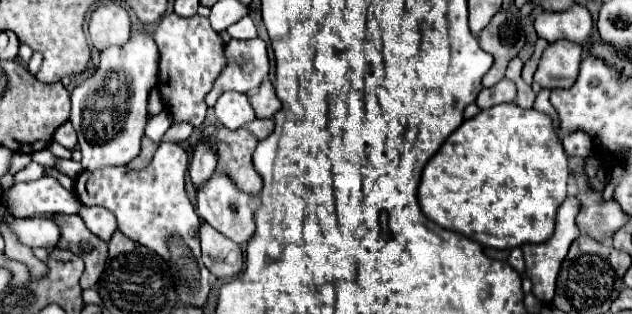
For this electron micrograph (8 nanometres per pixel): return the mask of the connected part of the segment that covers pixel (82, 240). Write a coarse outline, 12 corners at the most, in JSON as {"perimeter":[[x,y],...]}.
{"perimeter":[[54,215],[56,247],[86,263],[80,287],[94,287],[108,245],[78,215]]}

